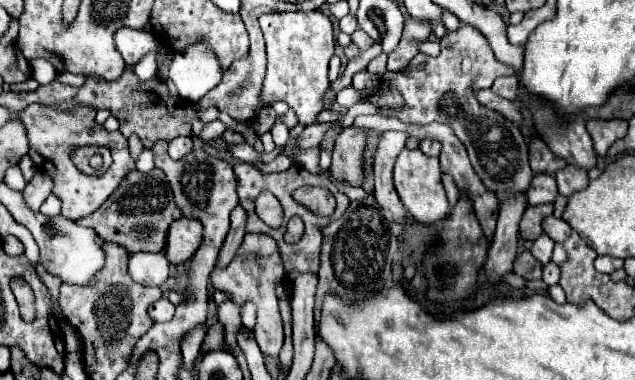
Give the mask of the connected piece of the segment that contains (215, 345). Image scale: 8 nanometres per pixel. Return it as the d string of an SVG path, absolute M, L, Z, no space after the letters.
M215 323L215 325L209 327L207 339L201 345L201 351L203 353L207 353L211 349L227 349L227 343L225 343L225 327L221 323Z

